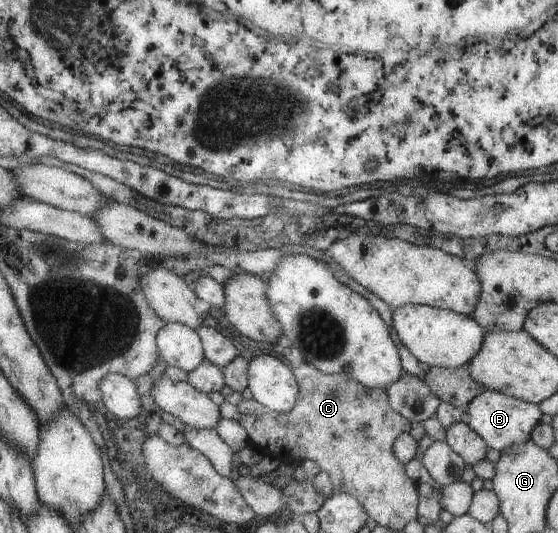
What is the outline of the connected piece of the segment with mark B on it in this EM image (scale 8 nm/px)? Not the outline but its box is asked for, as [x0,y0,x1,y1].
[467,389,542,452]

